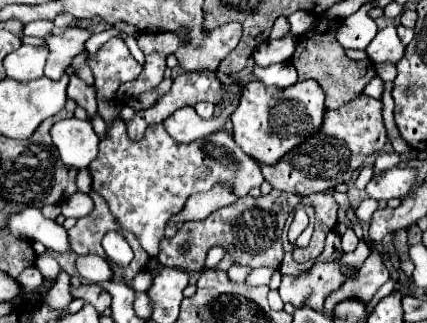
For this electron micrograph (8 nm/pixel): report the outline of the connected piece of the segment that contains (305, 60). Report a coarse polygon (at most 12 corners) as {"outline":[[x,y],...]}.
{"outline":[[339,22],[300,37],[292,65],[336,109],[362,93],[372,67],[346,57]]}

